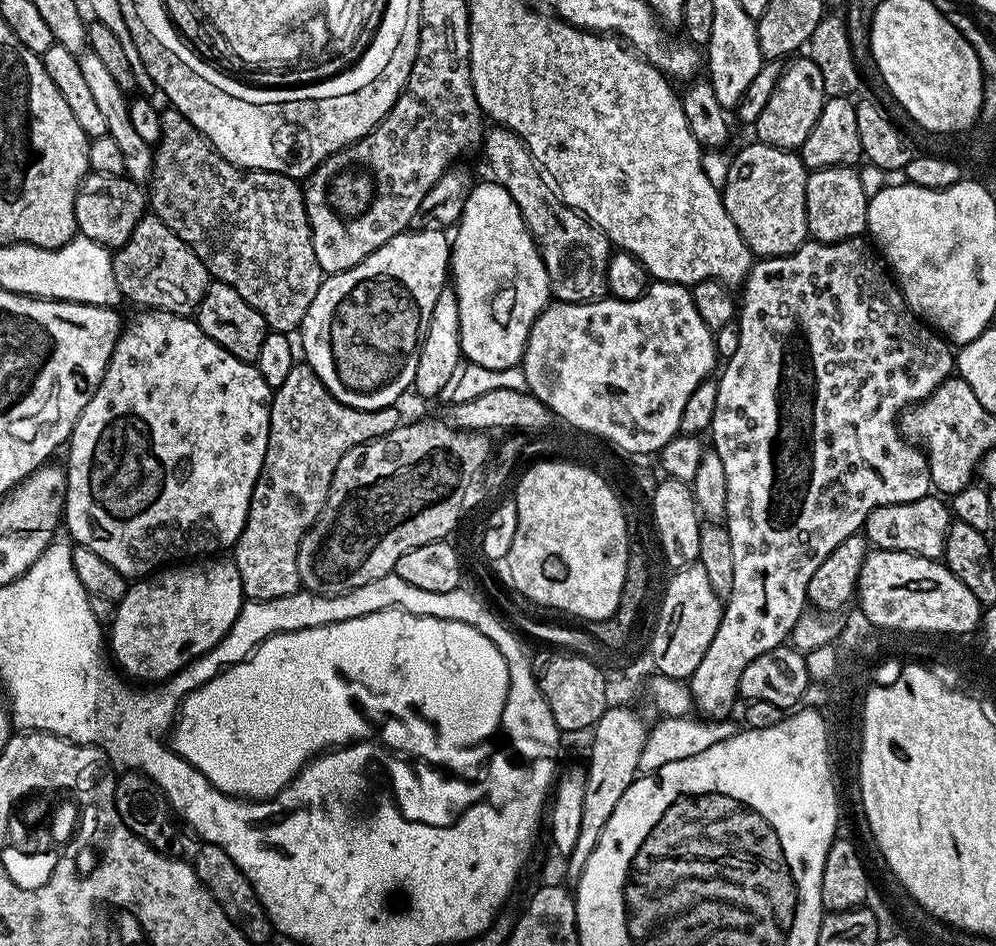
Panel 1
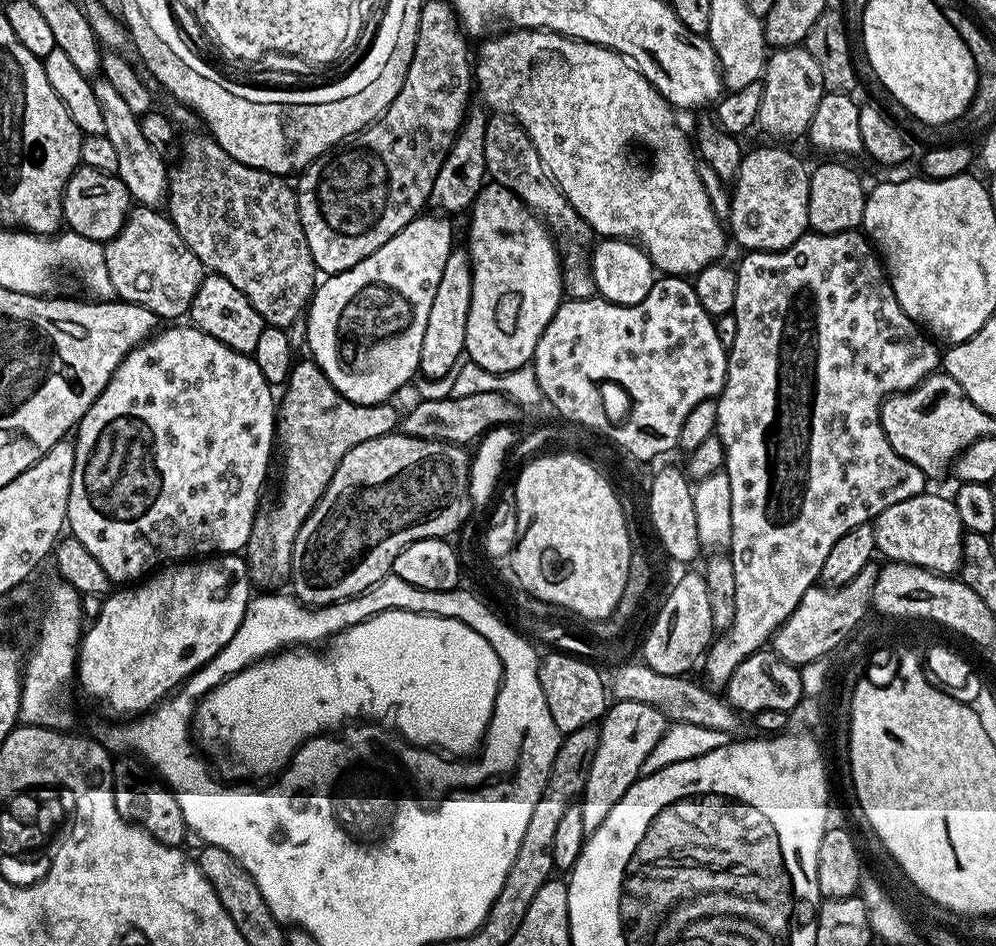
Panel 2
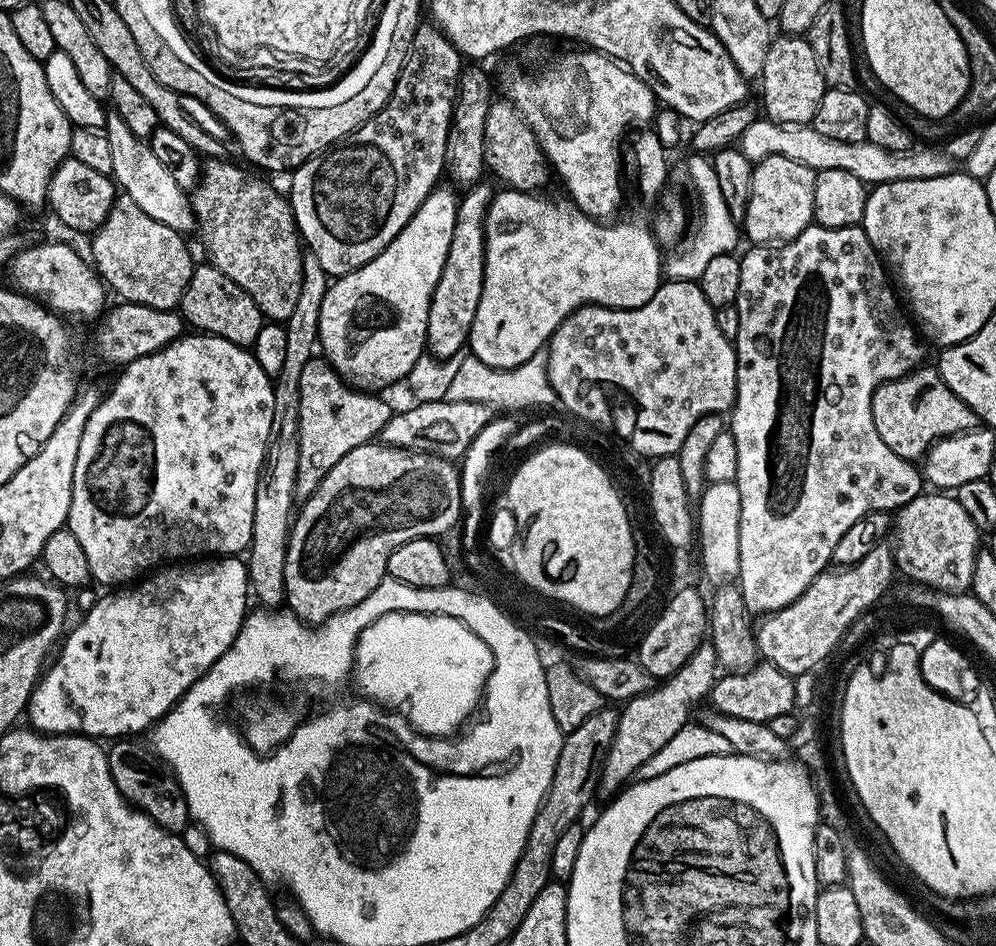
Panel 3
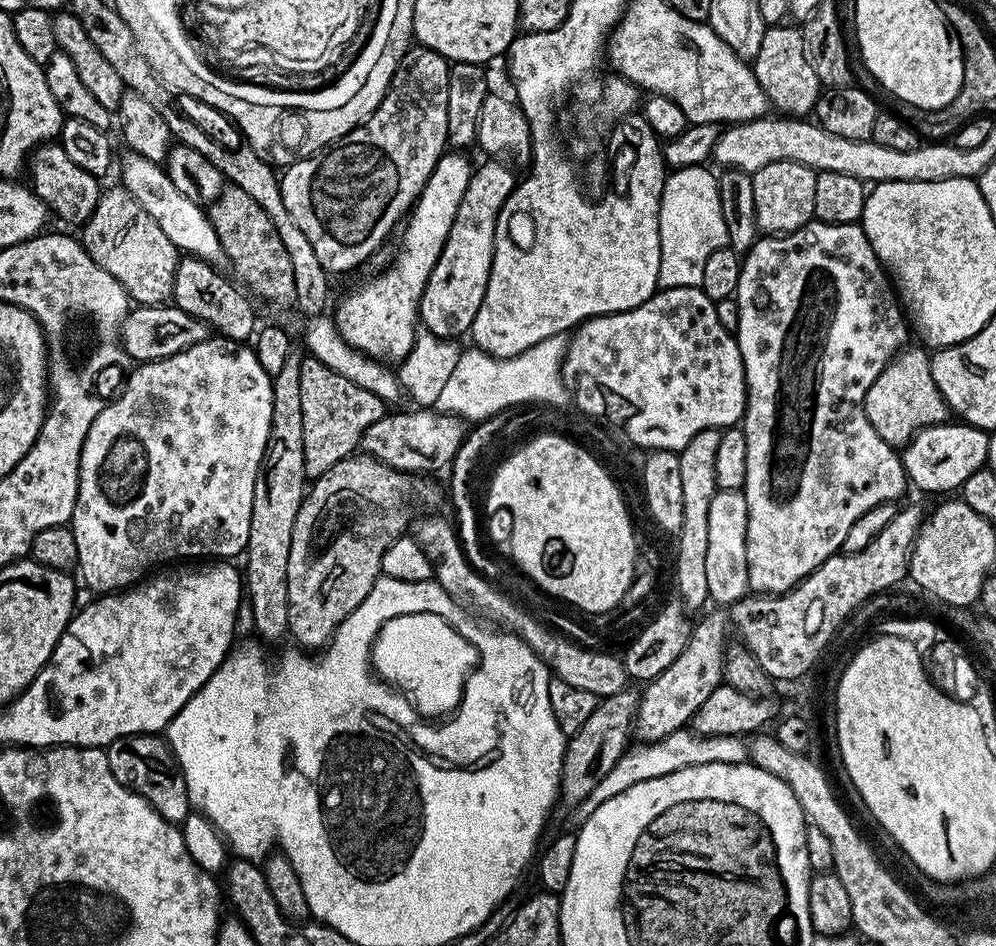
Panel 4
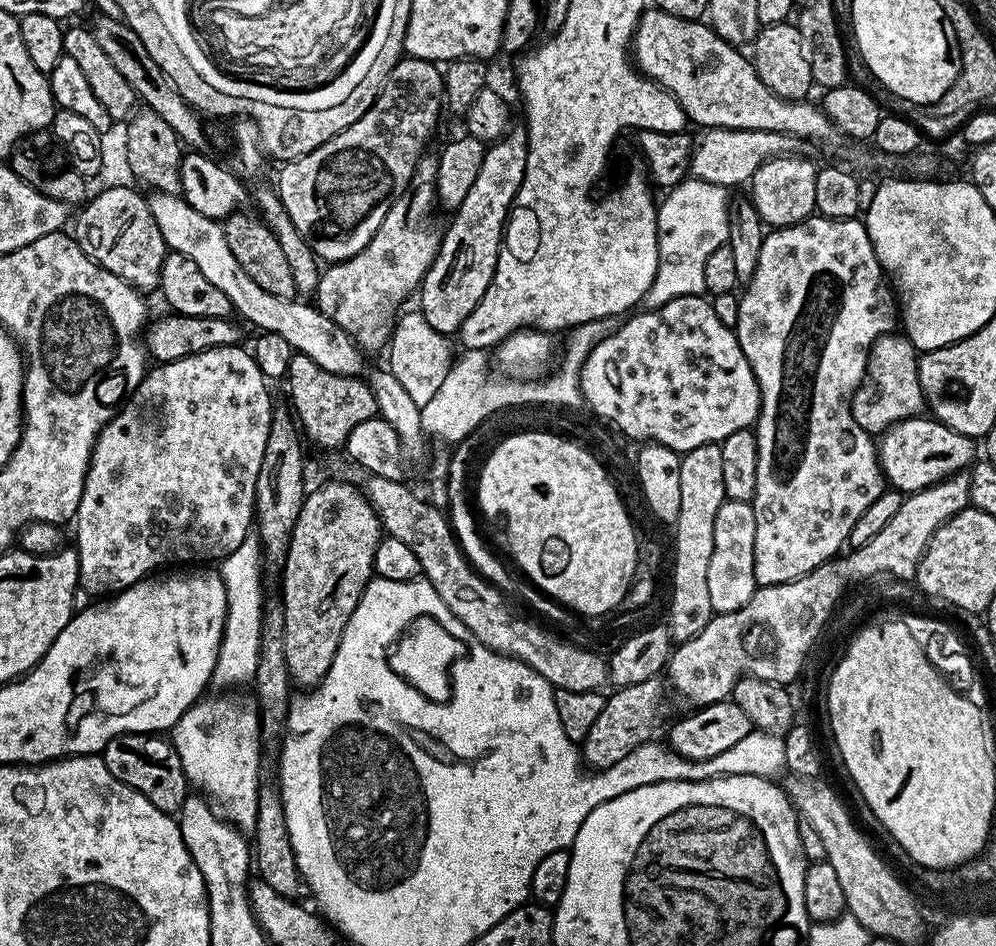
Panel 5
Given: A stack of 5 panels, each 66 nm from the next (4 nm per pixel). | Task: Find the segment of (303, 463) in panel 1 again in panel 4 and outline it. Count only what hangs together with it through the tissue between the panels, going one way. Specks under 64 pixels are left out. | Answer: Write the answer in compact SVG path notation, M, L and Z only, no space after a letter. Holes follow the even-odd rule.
M301 359L300 365L306 474L315 478L326 474L338 462L348 459L360 448L362 434L370 426L374 426L378 418L385 416L386 404L374 394L370 394L370 390L354 386L350 378L342 378L342 374L330 370L318 359Z

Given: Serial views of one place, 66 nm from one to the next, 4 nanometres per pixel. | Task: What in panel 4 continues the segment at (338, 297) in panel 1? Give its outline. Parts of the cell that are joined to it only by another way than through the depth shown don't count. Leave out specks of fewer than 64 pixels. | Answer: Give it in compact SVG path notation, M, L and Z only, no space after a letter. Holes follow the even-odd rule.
M456 150L445 151L444 155L434 166L426 186L420 191L410 215L407 217L408 229L404 232L404 249L396 256L396 261L385 270L381 276L373 278L369 284L356 288L334 311L336 328L342 338L352 348L371 356L379 362L401 362L411 352L411 346L415 341L416 329L418 327L418 302L424 293L426 282L430 278L430 270L438 262L442 254L442 246L450 234L450 226L454 222L454 214L458 214L458 206L462 202L462 194L466 194L466 186L470 182L474 171L474 164L467 160L467 155Z

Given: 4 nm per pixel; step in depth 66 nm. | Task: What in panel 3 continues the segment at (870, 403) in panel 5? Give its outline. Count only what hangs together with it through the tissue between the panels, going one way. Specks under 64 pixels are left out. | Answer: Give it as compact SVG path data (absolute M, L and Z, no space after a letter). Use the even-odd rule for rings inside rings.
M928 367L915 368L905 376L878 386L872 399L872 417L878 438L903 460L919 461L937 440L970 432L978 424L974 410L946 386L935 367Z

